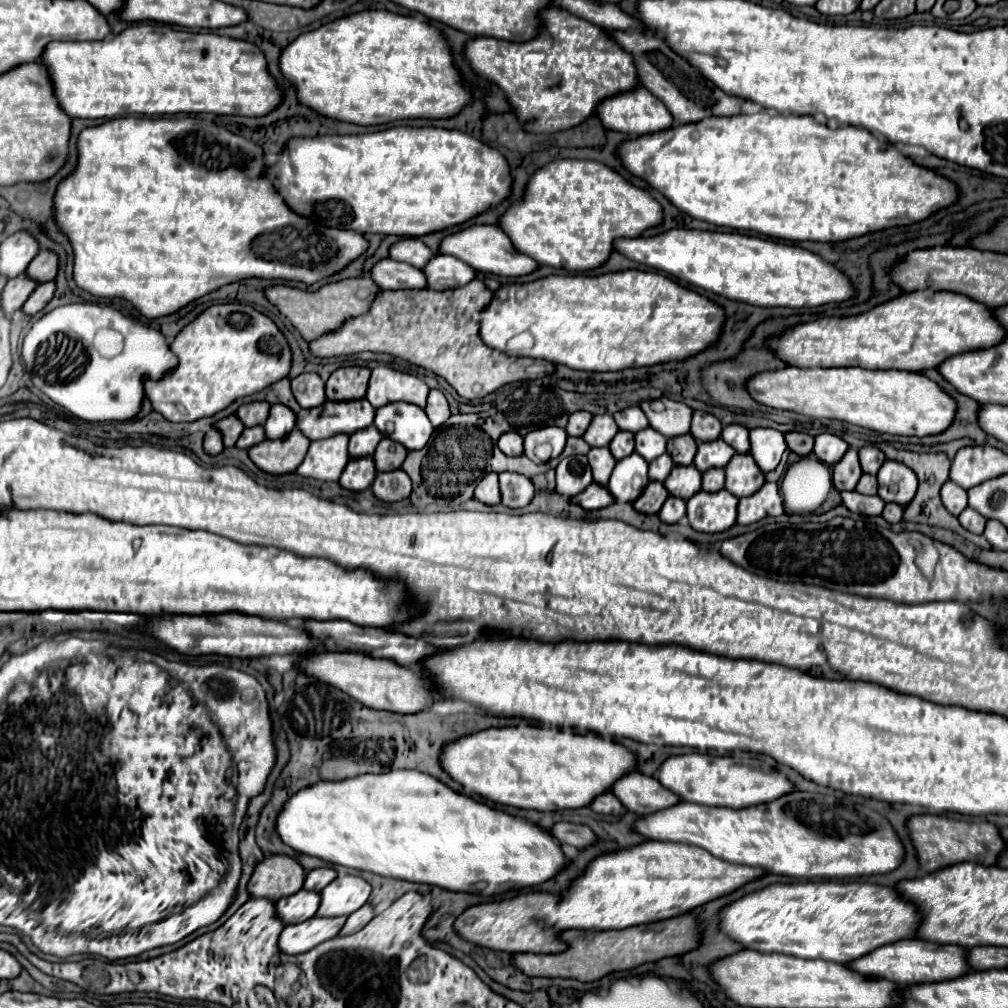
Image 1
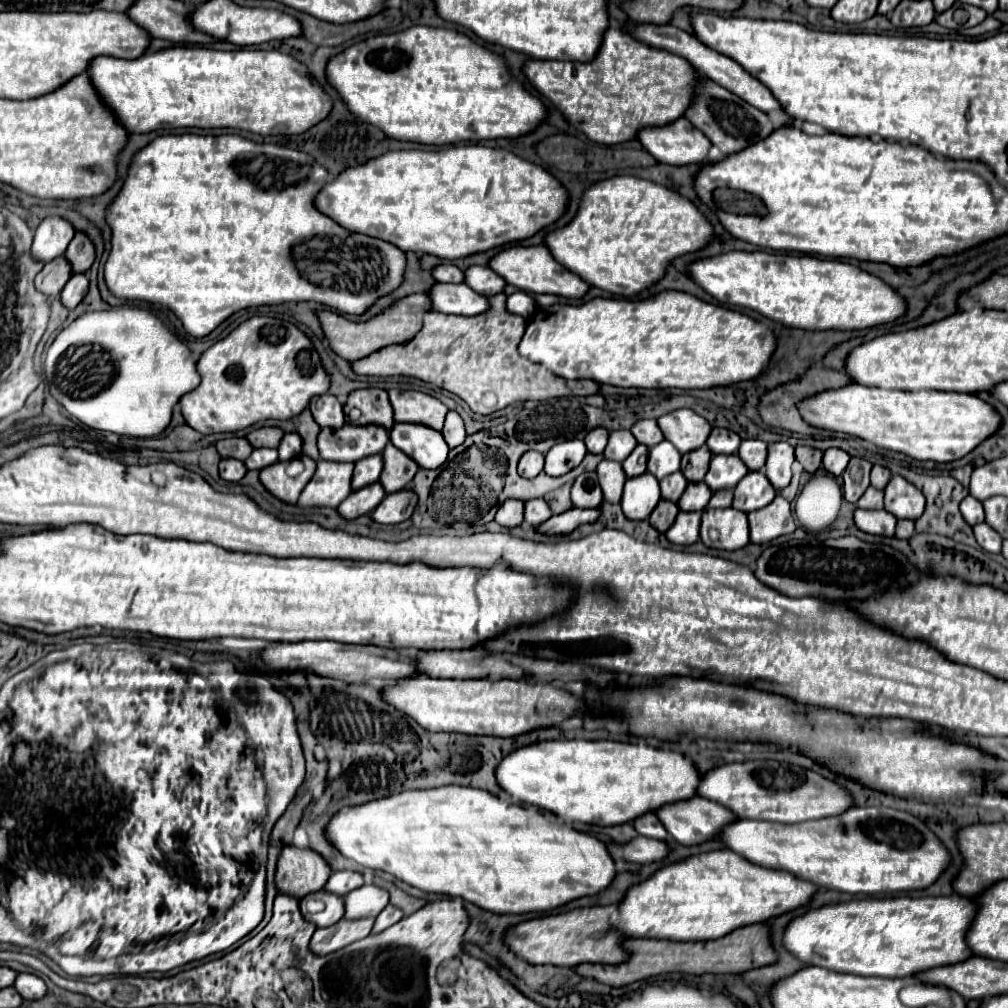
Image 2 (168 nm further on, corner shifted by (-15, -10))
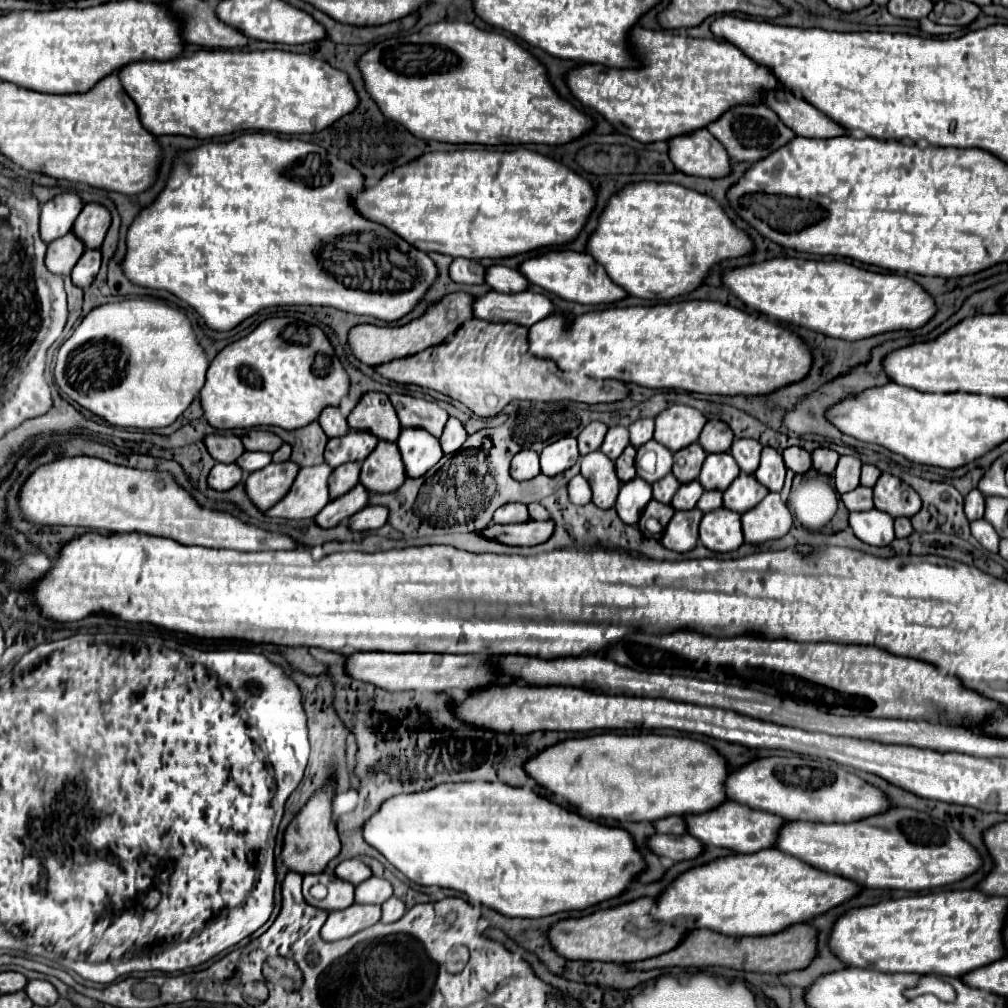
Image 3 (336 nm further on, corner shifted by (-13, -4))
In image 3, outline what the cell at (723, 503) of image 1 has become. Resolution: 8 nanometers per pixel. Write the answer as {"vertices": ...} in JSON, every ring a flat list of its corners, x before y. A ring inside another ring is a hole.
{"vertices":[[725,507,705,513,699,527,699,539,711,551,727,553,739,549,743,543,741,515]]}

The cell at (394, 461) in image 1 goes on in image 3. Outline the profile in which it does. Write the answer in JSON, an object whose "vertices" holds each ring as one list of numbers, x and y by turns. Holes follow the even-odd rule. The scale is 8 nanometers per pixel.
{"vertices":[[379,441,375,451,363,461,361,483,373,493,391,493,407,479,399,447,391,441]]}

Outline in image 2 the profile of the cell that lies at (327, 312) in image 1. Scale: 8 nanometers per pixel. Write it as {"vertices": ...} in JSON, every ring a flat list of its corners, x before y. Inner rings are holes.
{"vertices":[[417,293,417,295,409,295,409,297,401,299,397,305,389,307,383,315,373,317,363,323,353,323,353,321,345,319,343,315,329,313,329,311,321,311,319,319,321,319,323,331,331,343,331,349,345,361,355,361,355,359,363,359,363,357,375,353,387,345,407,343,407,339,413,339,423,329,423,315,431,309,433,307,431,307,429,297,423,293]]}

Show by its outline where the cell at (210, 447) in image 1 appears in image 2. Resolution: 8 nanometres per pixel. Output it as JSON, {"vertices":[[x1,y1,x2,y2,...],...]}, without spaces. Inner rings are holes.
{"vertices":[[223,459,219,463,219,475,223,481,231,481,231,483,237,483,245,477,247,469,245,469,245,463,243,461,235,461,235,459]]}

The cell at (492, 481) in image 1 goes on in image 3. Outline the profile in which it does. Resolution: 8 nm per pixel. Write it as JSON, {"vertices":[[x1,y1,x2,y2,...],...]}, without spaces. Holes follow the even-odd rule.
{"vertices":[[507,503,495,511,495,523,523,523,529,519,527,505,523,503]]}

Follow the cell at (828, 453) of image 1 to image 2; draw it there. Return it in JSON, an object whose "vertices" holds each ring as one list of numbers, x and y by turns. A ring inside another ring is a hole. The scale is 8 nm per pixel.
{"vertices":[[827,449,823,455,823,469,831,475,841,475,849,463,849,455,841,449]]}

